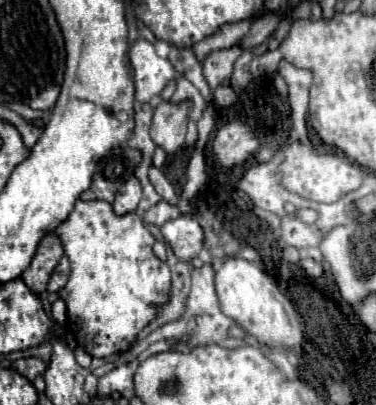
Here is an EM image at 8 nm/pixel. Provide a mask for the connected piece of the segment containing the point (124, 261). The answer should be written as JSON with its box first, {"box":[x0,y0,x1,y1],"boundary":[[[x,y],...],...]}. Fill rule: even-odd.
{"box":[55,200,171,358],"boundary":[[[77,200],[69,218],[61,222],[55,232],[61,238],[65,254],[73,268],[69,282],[59,294],[67,304],[67,324],[69,330],[75,334],[77,344],[95,358],[105,358],[113,352],[129,350],[139,332],[155,320],[159,308],[171,300],[171,270],[167,262],[161,262],[155,256],[153,234],[147,230],[137,214],[131,212],[125,216],[115,216],[111,204],[103,200]]]}

